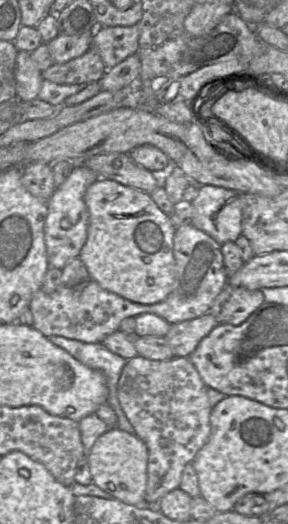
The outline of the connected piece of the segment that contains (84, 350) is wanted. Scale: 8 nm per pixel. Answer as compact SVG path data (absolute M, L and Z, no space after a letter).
M52 336L48 337L48 339L52 344L65 350L84 366L99 371L105 376L108 386L106 404L113 409L117 416L116 427L128 434L135 435L135 430L122 411L117 397L119 377L127 360L110 352L102 344L82 343L60 336Z

